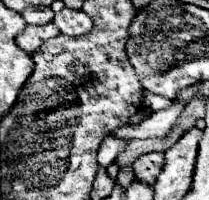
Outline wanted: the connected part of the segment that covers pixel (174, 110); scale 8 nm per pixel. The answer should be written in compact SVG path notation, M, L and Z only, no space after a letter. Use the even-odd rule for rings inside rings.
M176 99L168 109L150 113L138 127L128 127L128 125L124 125L124 127L116 129L114 133L116 133L118 137L124 137L124 139L166 137L166 135L174 129L174 123L176 123L176 119L182 115L182 111L184 111L184 103Z

